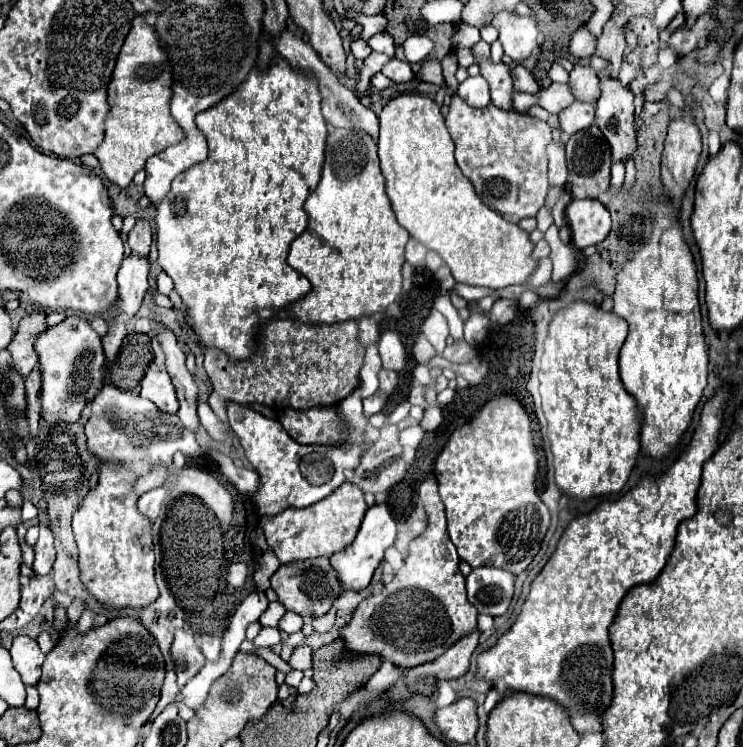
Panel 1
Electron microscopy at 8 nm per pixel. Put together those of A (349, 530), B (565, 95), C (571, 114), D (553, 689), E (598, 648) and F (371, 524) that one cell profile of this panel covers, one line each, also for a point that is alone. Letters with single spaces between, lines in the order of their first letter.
A
B
C
D E
F

